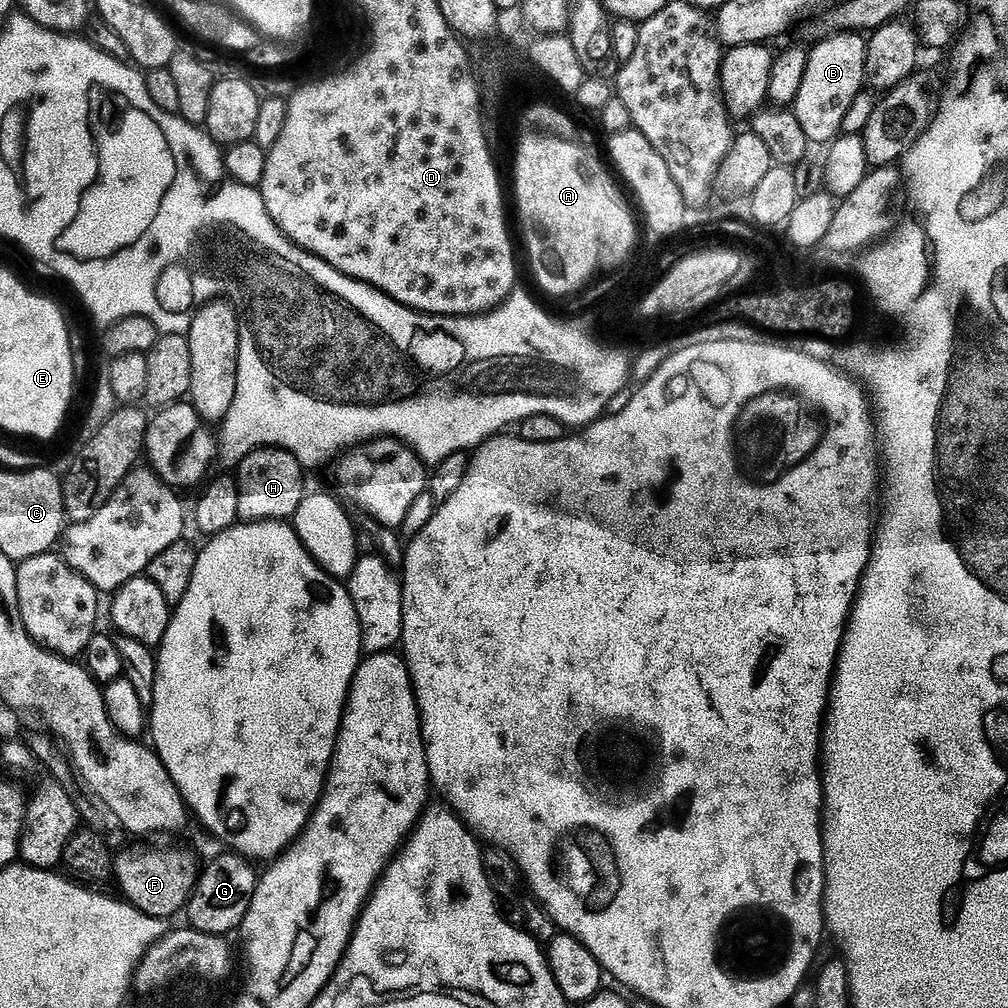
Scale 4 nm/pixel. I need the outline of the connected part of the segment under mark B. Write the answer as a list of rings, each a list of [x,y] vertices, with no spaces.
[[[832,34],[829,40],[824,40],[816,49],[808,52],[808,65],[805,77],[802,78],[801,89],[794,101],[794,111],[798,122],[802,122],[802,130],[806,130],[806,138],[813,145],[827,145],[841,135],[840,127],[860,92],[860,87],[866,84],[866,69],[868,67],[868,46],[865,37],[860,34]]]

